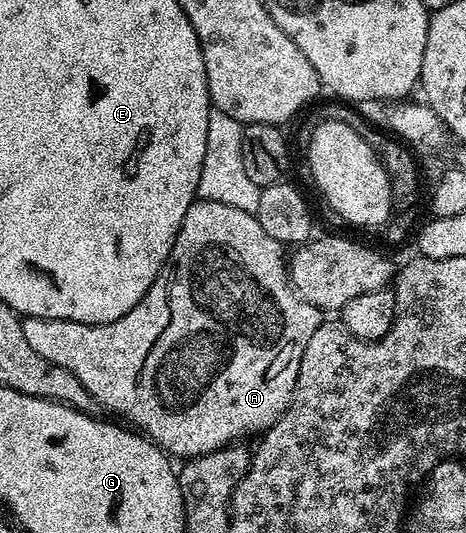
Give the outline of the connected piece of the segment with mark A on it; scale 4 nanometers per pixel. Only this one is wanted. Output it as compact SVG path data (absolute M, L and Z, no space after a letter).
M196 199L185 211L185 219L181 223L181 231L177 231L177 239L173 243L173 251L168 255L163 270L157 275L153 287L121 319L104 325L86 325L76 321L62 321L61 319L41 319L40 317L23 317L25 340L41 359L53 363L57 367L65 367L65 371L73 371L77 379L81 379L81 387L89 391L96 406L108 409L116 418L128 417L130 424L147 440L159 446L164 453L175 459L190 459L224 449L226 445L242 442L243 437L250 433L256 435L274 425L275 420L289 407L291 396L295 393L297 375L301 367L301 355L305 355L305 347L309 338L317 327L322 325L325 317L319 308L304 301L289 284L289 265L285 260L285 246L283 242L273 239L265 227L261 227L258 216L254 213L237 211L237 207L228 207L225 203L213 203Z

